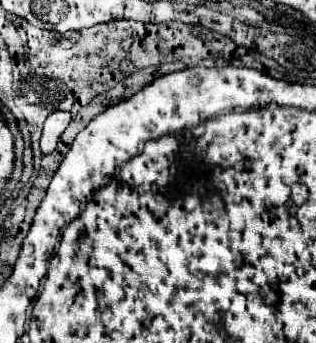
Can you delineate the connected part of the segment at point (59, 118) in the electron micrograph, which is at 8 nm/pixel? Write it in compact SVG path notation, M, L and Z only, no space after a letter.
M58 111L58 113L52 113L46 123L44 123L44 129L42 129L42 139L40 139L40 149L42 149L42 155L48 155L56 149L56 143L58 143L58 137L64 133L64 129L68 127L72 115L66 113L66 111Z

